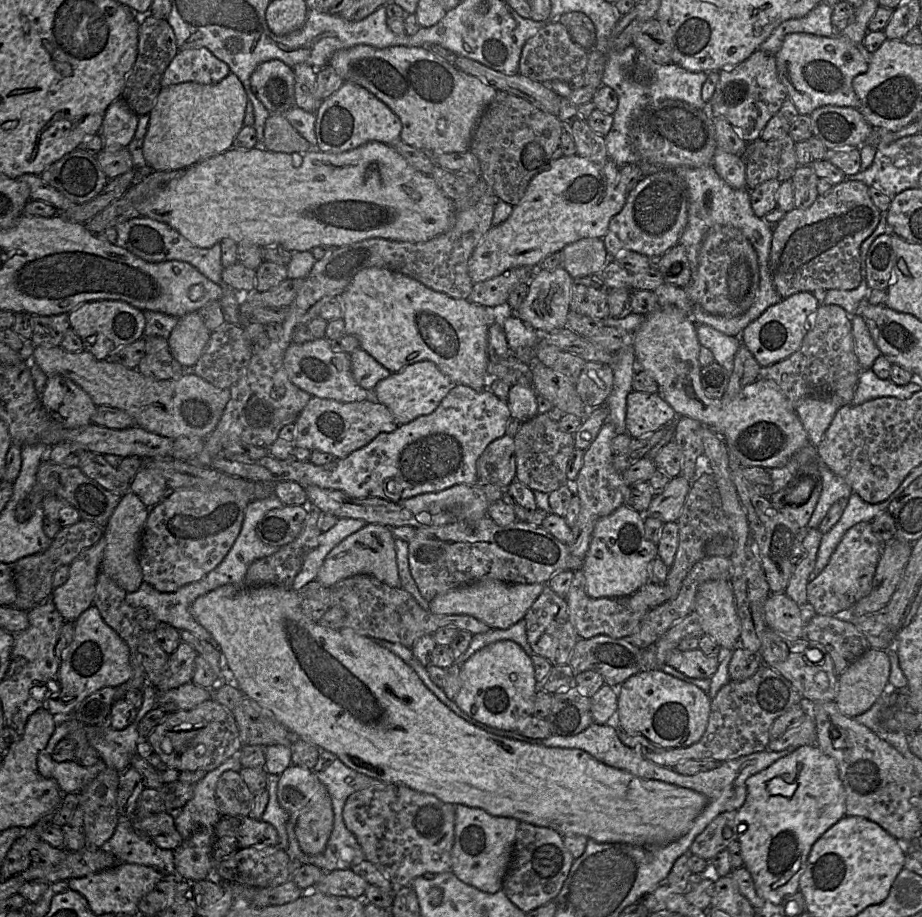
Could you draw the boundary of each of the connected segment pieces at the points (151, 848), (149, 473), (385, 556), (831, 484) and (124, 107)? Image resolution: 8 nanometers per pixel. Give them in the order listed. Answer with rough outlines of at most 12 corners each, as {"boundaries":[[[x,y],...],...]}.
{"boundaries":[[[120,815],[100,849],[117,863],[152,867],[176,877],[174,850],[158,847]],[[152,468],[136,473],[130,491],[152,508],[170,492]],[[366,524],[327,554],[316,580],[354,575],[401,586],[395,537]],[[818,459],[822,492],[807,529],[818,528],[831,506],[852,488]],[[121,97],[100,129],[104,148],[126,148],[138,117]]]}

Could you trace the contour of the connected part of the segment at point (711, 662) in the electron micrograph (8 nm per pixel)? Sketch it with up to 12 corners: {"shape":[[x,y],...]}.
{"shape":[[671,650],[665,660],[685,676],[710,679],[718,657]]}

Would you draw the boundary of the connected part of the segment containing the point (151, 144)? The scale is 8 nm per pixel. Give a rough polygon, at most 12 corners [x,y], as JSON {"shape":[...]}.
{"shape":[[216,84],[162,88],[149,113],[149,171],[232,148],[248,96]]}

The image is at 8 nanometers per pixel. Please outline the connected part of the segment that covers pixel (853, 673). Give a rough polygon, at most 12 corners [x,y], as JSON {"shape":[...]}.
{"shape":[[870,648],[838,678],[840,712],[863,714],[887,691],[887,650]]}

